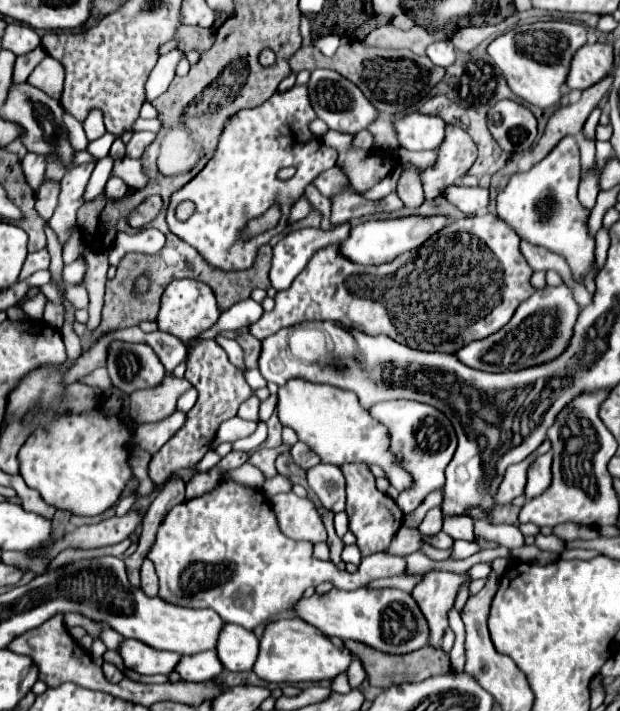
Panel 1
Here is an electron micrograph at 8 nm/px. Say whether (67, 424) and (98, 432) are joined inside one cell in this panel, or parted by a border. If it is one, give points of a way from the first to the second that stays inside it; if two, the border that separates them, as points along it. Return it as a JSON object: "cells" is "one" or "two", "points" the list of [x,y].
{"cells":"one","points":[[74,430]]}

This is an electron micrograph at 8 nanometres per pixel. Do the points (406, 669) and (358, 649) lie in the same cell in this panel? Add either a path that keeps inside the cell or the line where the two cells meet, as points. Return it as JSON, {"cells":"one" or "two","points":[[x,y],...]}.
{"cells":"one","points":[[382,662]]}

